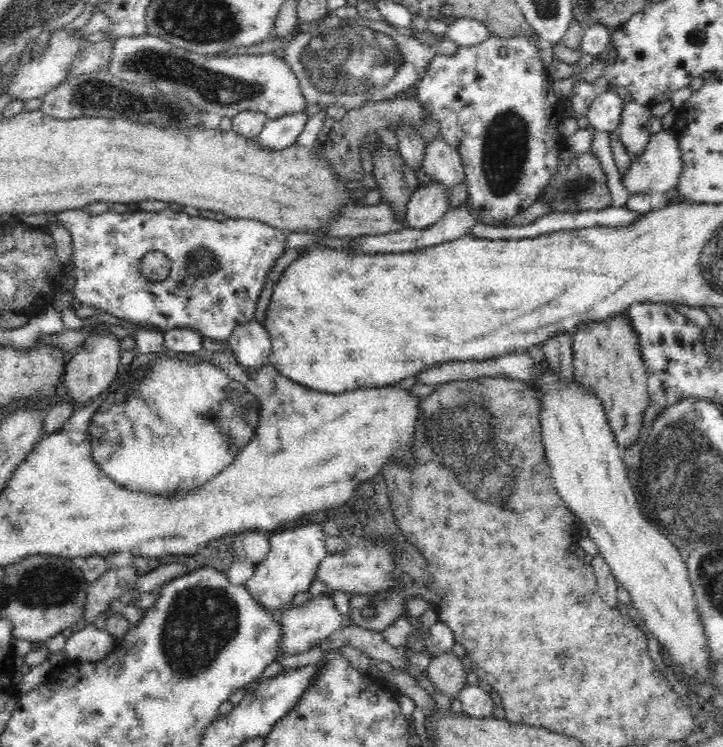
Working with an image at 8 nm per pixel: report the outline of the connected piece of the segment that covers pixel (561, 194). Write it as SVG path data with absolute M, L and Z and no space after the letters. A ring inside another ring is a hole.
M591 151L572 158L568 164L558 162L557 169L558 174L554 174L552 182L536 198L536 201L546 200L549 203L550 210L548 214L551 212L579 213L582 210L596 211L613 206L607 174Z

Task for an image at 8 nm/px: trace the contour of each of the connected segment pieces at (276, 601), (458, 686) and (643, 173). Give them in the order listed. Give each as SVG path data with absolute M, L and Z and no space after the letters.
M302 524L302 526L286 526L270 536L270 548L264 562L260 562L254 574L246 580L246 588L269 612L281 614L292 604L294 594L310 590L312 581L316 579L318 564L326 558L325 535L319 524Z
M454 651L442 652L432 657L428 664L427 676L440 692L449 698L458 698L466 686L464 664Z
M662 129L658 134L652 134L643 153L631 160L626 174L623 176L623 185L631 194L634 192L648 193L668 192L677 188L680 173L682 172L682 155L678 139L670 130Z

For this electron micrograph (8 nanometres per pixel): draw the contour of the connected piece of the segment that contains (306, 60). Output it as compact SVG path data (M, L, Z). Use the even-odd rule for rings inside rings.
M330 12L321 21L313 22L308 27L300 27L293 38L284 44L282 60L294 71L294 76L300 81L302 95L306 97L308 106L318 104L321 108L330 105L344 105L346 109L363 107L366 103L383 101L392 98L404 98L405 95L417 97L420 78L426 72L428 65L437 55L436 47L426 46L410 34L402 34L395 26L386 21L372 21L366 17L340 18L335 12Z

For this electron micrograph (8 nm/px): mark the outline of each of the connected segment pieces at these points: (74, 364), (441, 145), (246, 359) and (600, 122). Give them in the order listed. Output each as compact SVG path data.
M98 332L93 334L91 340L86 340L82 350L78 350L70 358L65 368L64 387L70 395L71 403L76 409L90 404L96 396L101 396L106 389L117 380L118 366L120 366L120 343L110 332Z
M438 134L425 144L422 166L426 175L439 182L446 190L456 188L465 178L465 168L458 150Z
M256 319L236 326L229 338L229 352L234 353L240 366L254 370L269 363L272 348L269 332Z
M598 91L596 98L588 106L587 118L595 130L617 131L622 120L624 101L616 91Z

